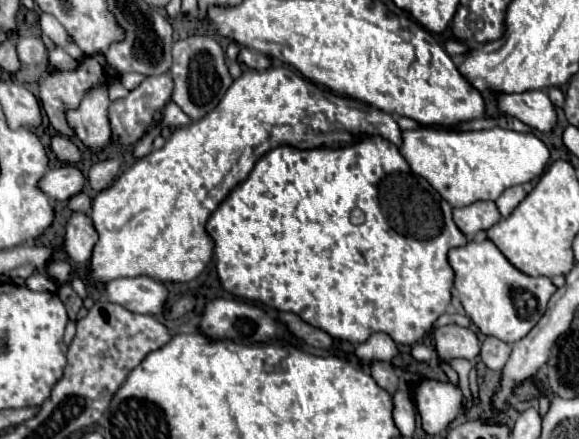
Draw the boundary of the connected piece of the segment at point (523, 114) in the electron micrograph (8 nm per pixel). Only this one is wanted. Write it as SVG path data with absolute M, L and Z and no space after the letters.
M537 90L537 92L499 96L497 104L499 104L501 112L515 116L523 124L527 124L539 132L551 132L557 126L555 106L551 104L547 92Z

